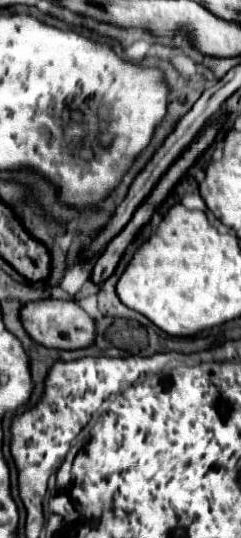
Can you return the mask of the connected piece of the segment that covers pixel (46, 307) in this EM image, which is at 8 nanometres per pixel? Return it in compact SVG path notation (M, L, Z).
M40 299L36 303L26 303L24 311L20 311L20 321L32 341L48 349L82 349L94 341L94 321L74 301Z

